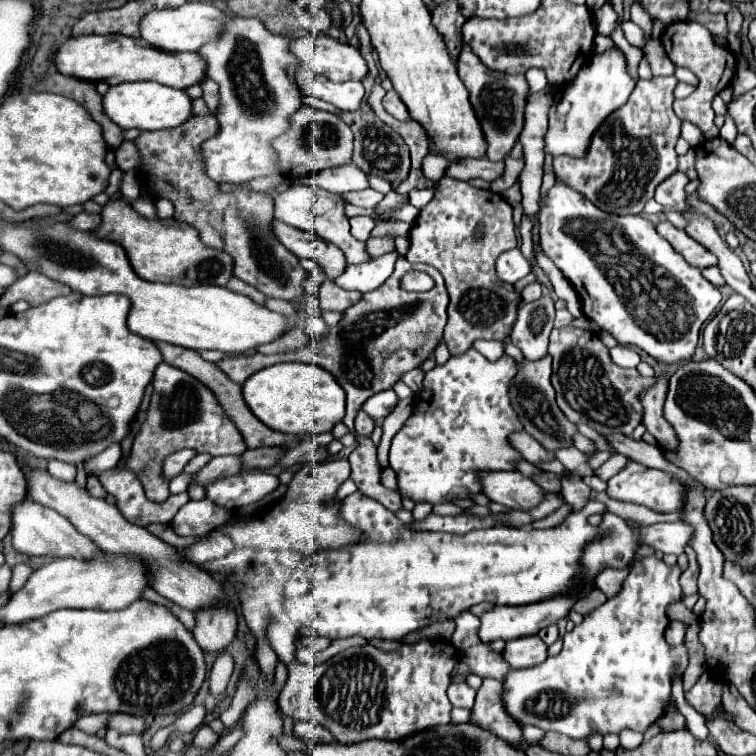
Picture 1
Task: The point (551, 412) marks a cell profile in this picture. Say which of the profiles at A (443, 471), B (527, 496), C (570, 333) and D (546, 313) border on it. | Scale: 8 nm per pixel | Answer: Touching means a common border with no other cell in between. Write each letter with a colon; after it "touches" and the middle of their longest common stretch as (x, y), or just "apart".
A: touches (510, 400)
B: apart
C: touches (555, 393)
D: touches (535, 359)

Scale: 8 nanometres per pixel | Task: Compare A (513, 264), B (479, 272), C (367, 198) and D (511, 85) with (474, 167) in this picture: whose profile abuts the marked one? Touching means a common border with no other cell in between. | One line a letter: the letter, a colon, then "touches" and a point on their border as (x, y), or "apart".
A: apart
B: touches (457, 177)
C: apart
D: touches (494, 161)

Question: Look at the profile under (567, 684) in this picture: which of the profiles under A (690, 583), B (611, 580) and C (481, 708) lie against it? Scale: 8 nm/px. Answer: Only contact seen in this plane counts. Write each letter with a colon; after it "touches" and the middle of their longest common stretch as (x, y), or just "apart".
A: touches (680, 585)
B: touches (621, 587)
C: touches (505, 707)

